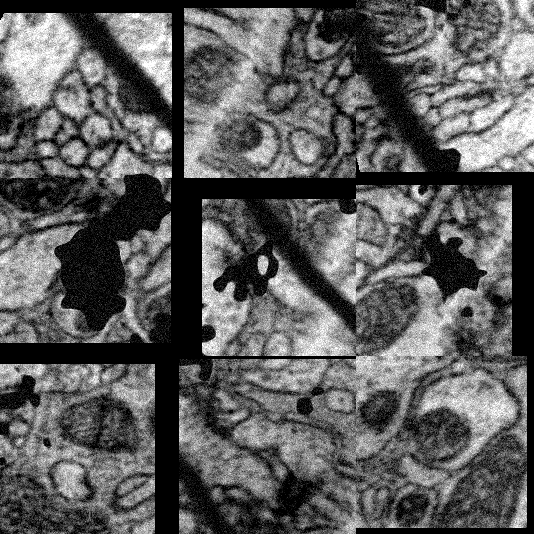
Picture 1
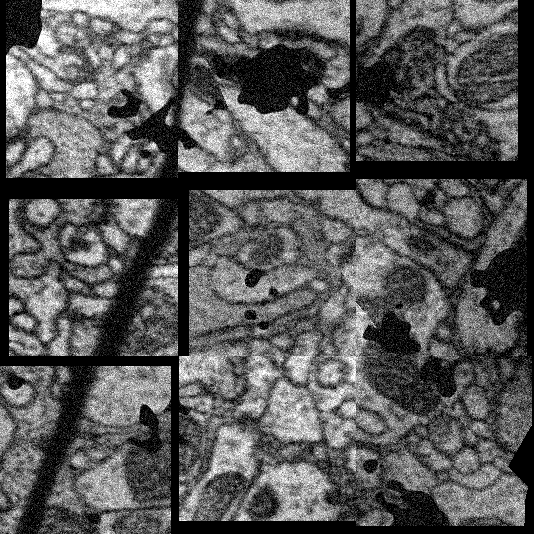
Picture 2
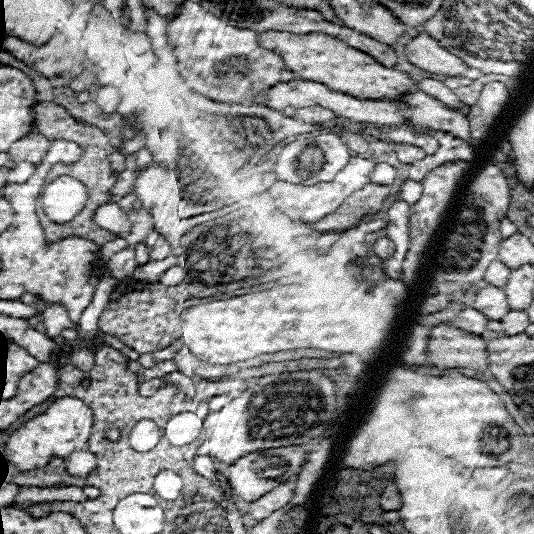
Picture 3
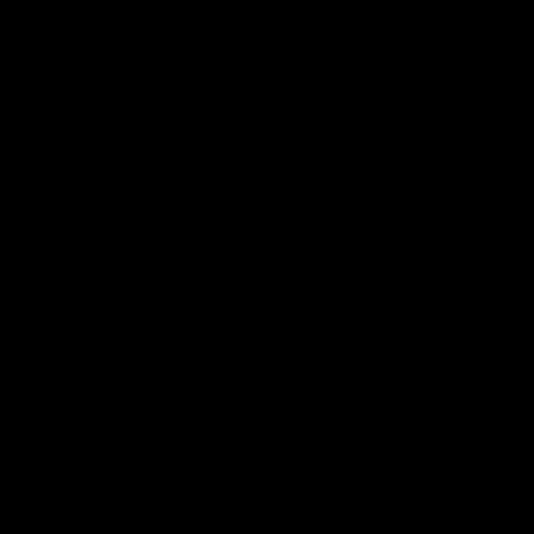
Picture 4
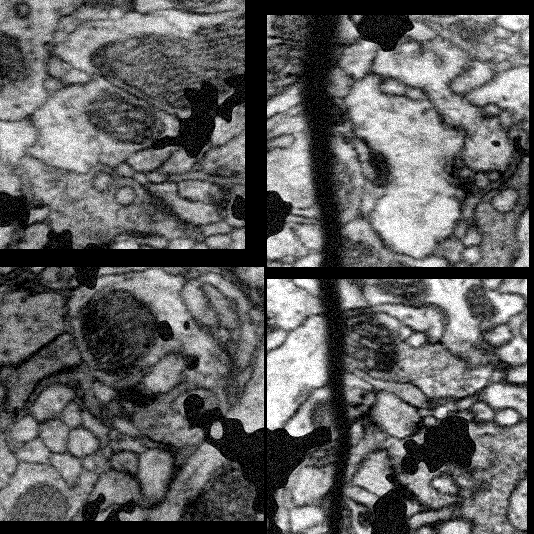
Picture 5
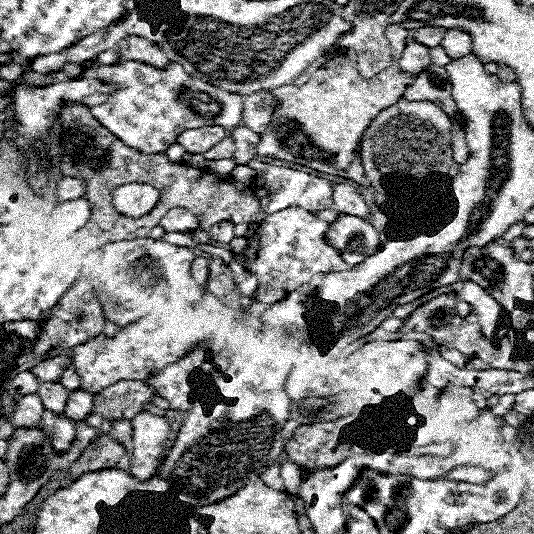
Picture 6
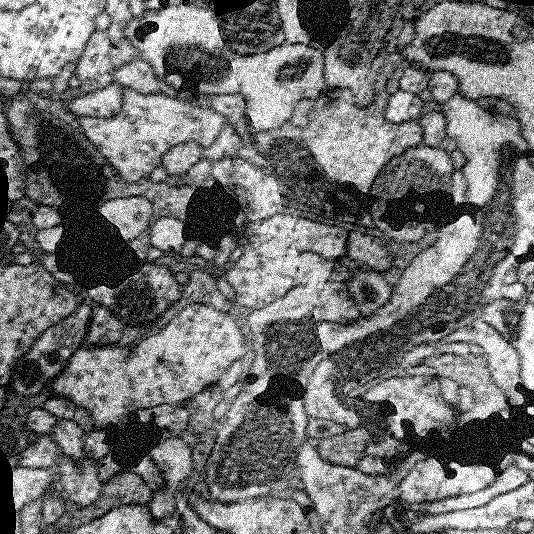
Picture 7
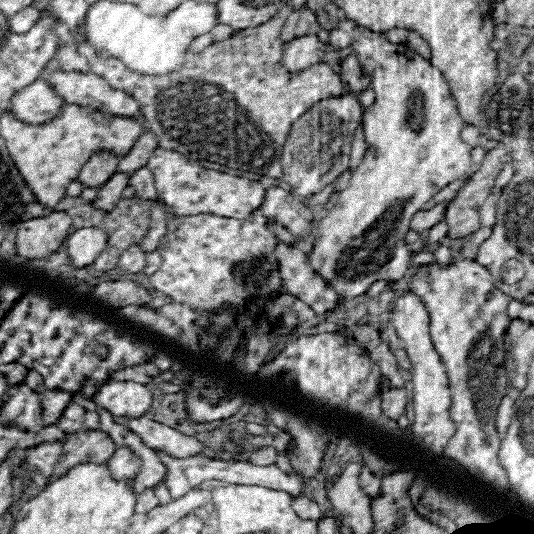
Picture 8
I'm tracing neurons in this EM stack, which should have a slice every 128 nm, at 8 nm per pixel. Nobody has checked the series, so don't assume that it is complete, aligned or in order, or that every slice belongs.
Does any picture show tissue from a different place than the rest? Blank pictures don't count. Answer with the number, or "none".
none

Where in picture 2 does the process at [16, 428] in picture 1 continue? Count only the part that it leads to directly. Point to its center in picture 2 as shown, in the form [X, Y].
[80, 461]

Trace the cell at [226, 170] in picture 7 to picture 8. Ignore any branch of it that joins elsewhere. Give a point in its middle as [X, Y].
[143, 185]

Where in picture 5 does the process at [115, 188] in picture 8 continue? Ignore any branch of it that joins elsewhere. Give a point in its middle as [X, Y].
[180, 162]

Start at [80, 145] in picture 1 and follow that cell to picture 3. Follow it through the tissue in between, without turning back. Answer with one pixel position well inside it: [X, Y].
[514, 323]

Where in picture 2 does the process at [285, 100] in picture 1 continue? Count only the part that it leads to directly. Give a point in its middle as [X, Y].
[109, 290]

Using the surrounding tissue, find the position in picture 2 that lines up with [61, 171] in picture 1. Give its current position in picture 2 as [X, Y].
[475, 472]

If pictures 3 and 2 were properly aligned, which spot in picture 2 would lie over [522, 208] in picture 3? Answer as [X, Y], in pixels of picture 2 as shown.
[462, 332]

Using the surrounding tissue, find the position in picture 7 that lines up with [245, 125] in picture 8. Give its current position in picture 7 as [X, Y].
[336, 177]

